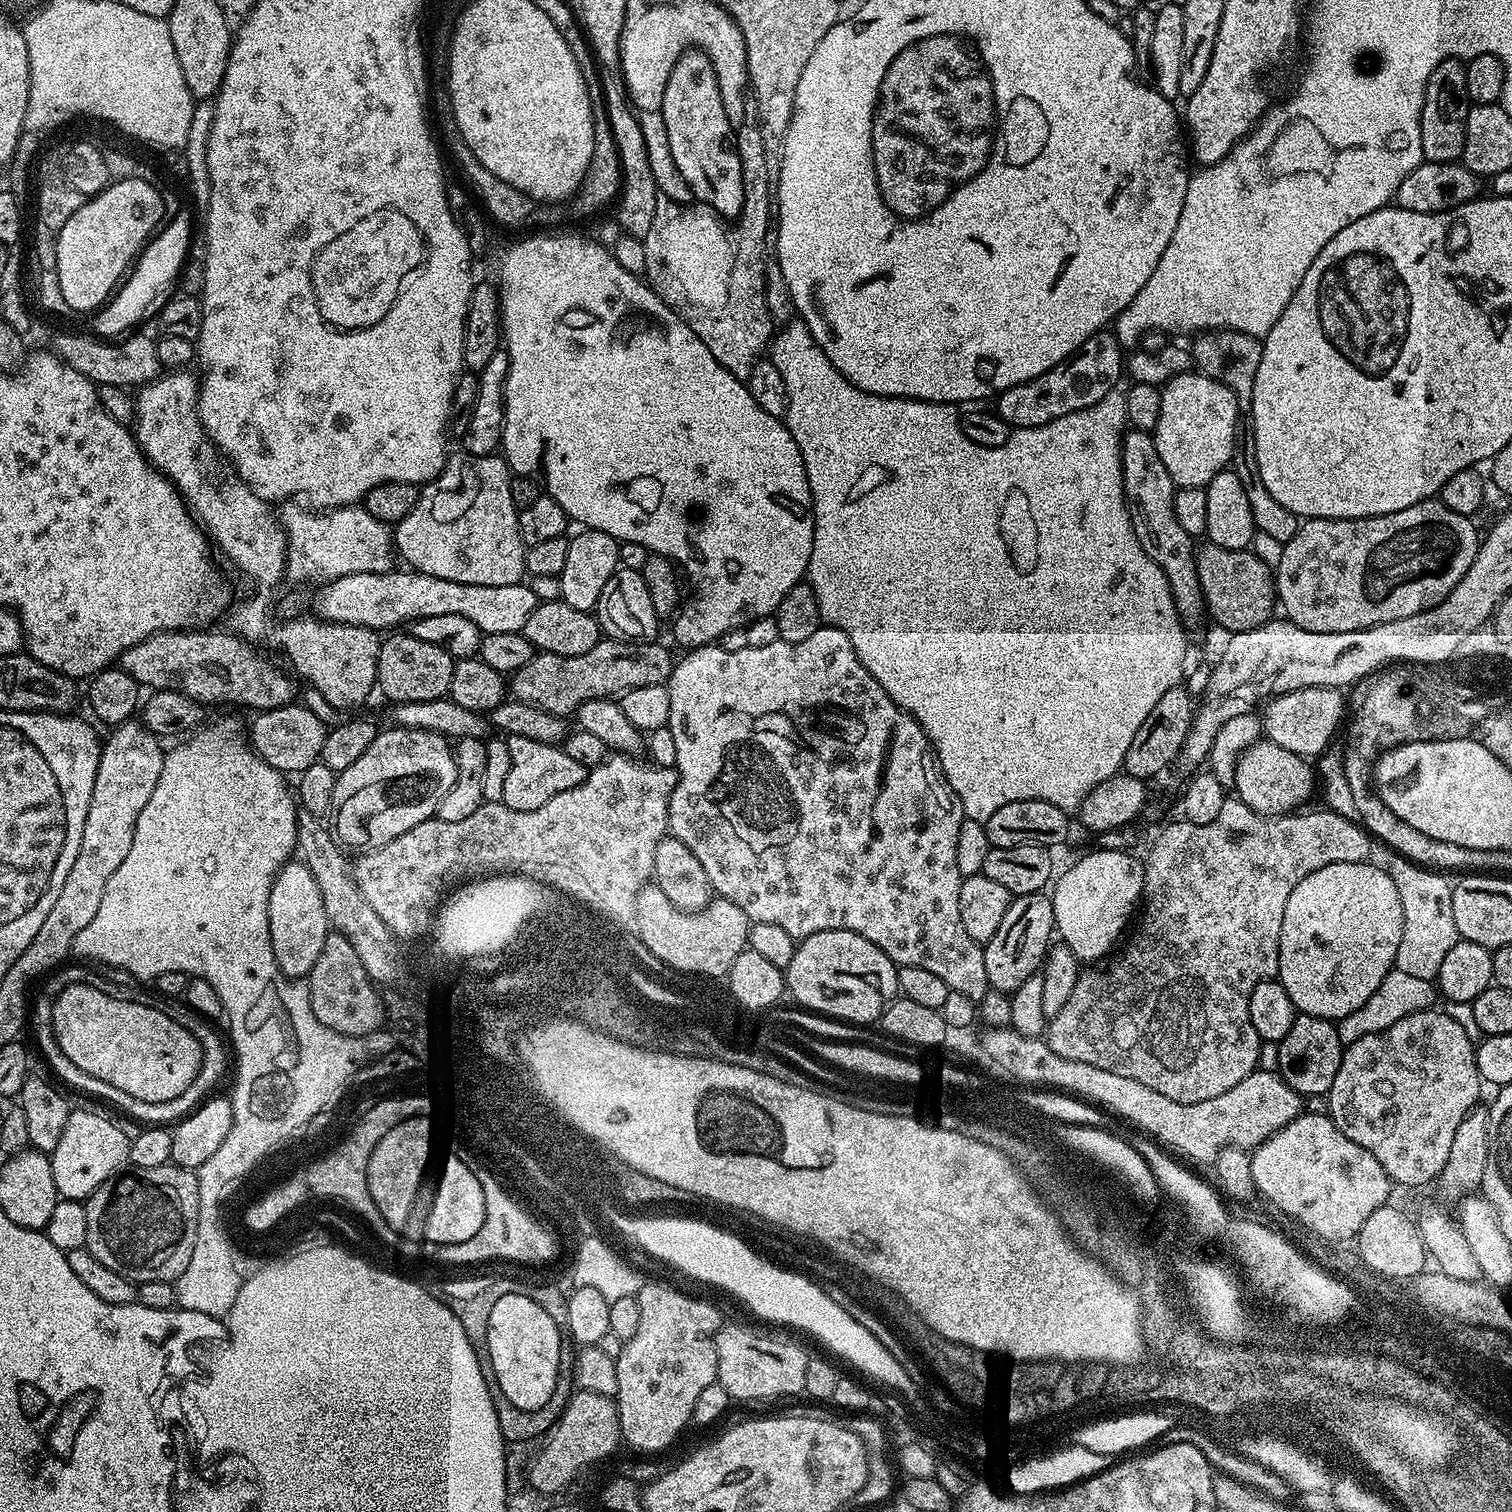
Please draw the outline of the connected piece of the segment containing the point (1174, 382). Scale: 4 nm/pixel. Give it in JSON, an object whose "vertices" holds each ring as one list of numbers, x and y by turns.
{"vertices":[[1189,370,1167,380,1160,388,1160,397,1162,410,1154,439,1166,474,1170,474,1176,488,1207,488,1214,474,1225,471,1232,463,1238,431,1236,419,1242,416,1236,395,1222,382]]}

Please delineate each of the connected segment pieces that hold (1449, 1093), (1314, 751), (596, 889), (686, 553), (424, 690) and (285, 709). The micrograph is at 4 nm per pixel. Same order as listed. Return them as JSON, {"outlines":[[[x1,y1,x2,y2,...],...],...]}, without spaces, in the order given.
{"outlines":[[[1434,1011,1411,1013,1388,1029,1347,1045,1326,1097,1327,1115,1332,1117,1338,1130,1342,1130,1350,1142,1358,1142,1362,1150,1370,1150,1378,1166,1386,1170,1396,1186,1405,1184,1416,1188,1431,1180,1433,1183,1446,1166,1446,1158,1450,1158,1450,1146,1458,1126,1462,1126,1462,1118,1481,1103,1482,1081,1476,1065,1474,1040,1454,1017]],[[1314,686,1273,696,1262,708,1262,732,1282,750,1305,758,1319,758,1333,743,1332,735,1340,724,1344,712,1343,695,1334,694,1333,689]],[[609,754,605,756,604,761,597,768,591,769,586,779,577,788,574,790,562,790,562,794,554,794,554,798,550,798,550,802,546,802,546,806,538,806,538,810,510,810,510,806,506,806,502,802,499,804,485,802,478,806,478,810,474,810,474,814,470,814,470,818,462,818,458,822,442,822,438,818,433,818,426,822,418,822,418,826,413,826,412,829,406,830,406,834,398,834,398,838,386,842,386,846,374,848,357,855,360,857,354,860,354,875,356,884,360,888,360,893,366,898,366,902,370,902,370,906,374,906,374,912,378,914,378,918,382,918,382,922,386,922,386,926,392,930,392,934,397,941,405,942,404,940,418,939,425,931,424,936,433,927,434,913,440,908,445,897,457,886,463,885,465,882,472,882,477,878,490,877,493,874,519,873,535,877,537,874,540,874,536,872,546,871,549,864,550,867,556,868,561,882,566,887,572,888,574,895,581,896,584,900,589,900,596,908,601,908,601,910,596,910,603,913,605,917,631,917,636,910,638,894,653,879,654,854,658,850,658,842,669,835,668,803,676,785,676,774,673,769,657,768,651,762,636,759,640,758,632,754]],[[587,235,528,236,525,240,520,240,517,244,510,245,501,254,500,265,497,266,496,272,500,275,498,295,500,297,502,348,508,354,508,373,506,374,506,382,504,383,504,429,502,430,500,442,502,445,502,455,507,460,509,469,517,476,535,477,537,475,536,471,541,468,544,471,544,480,542,479,543,491,547,495,552,496,554,502,558,502,558,506,562,506,562,510,566,510,569,521,576,523,577,520,580,526,584,528,602,530,606,534,613,536,617,542,638,542,642,546,646,546,649,553,666,556,669,560,679,565,686,580,686,575,688,575,688,580,692,583,693,590,696,591,696,597,689,604,687,601,677,611,674,619,671,621,671,624,673,623,672,636,681,644,681,649,691,650,701,648,704,644,717,643,720,636,726,634,730,629,743,628,753,624,758,618,773,615,778,602,782,602,782,598,786,598,786,594,790,594,790,590,795,584,801,583,805,579,808,571,808,563,810,562,810,550,814,546,814,518,812,517,810,482,806,474,802,450,798,450,798,442,794,442,794,438,787,426,784,425,783,419,774,414,766,414,766,410,762,410,762,406,758,406,758,402,754,402,754,394,750,394,747,383,739,380,734,374,730,374,730,370,726,370,718,362,718,358,714,358,714,354,710,354,710,350,706,350,706,342,702,342,702,338,698,338,698,334,694,334,694,330,690,330,690,326,684,324,679,314,674,310,670,310,670,306,666,306,666,302,662,302,662,298,652,289,651,284,645,282,641,277,630,274,630,270,625,270,623,266,618,266,618,258,614,258,609,249,603,248,598,242,594,242]],[[400,634,389,635,392,637,389,640,387,637,380,645,376,675,379,691,384,691,396,704,445,699,454,674,454,657,442,650,442,646,434,646,434,642,422,642,422,638,414,638,411,634,396,635]],[[300,702,266,708,253,716,256,717,252,720,252,732,250,728,250,747,266,763,274,766,274,770,285,774,299,774,319,761,322,742,326,742,329,726]]]}

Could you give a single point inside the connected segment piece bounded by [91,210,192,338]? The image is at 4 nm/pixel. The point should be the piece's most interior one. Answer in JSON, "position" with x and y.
{"position":[145,290]}

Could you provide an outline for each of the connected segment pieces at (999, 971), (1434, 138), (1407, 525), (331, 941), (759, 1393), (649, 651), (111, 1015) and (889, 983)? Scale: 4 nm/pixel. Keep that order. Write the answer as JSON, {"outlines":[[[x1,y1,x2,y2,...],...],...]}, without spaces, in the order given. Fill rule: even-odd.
{"outlines":[[[1047,891,1013,896,994,938,983,945,989,989,1011,994,1026,978,1037,975,1053,943,1055,926,1052,897]],[[1443,60,1434,66,1434,74,1426,82,1426,94,1422,106,1420,129,1422,130,1422,154,1427,162,1459,161,1464,155,1466,142,1466,118,1470,101,1466,90,1465,61]],[[1439,499,1423,500,1414,506,1406,506,1406,510,1398,510,1394,514,1382,514,1381,516,1371,516,1370,518,1358,518,1357,520,1309,520,1305,519,1301,523,1298,534,1290,538,1290,542,1282,550,1282,562,1274,565,1274,575,1276,577,1276,598,1279,607,1284,608,1283,615,1291,620,1293,624,1302,626,1302,630,1311,632,1349,632,1350,630,1362,630,1363,628,1373,628,1386,622,1394,622,1398,618,1410,618,1410,614,1418,614,1422,610,1432,608,1435,604,1440,604,1462,582,1466,570,1470,570,1470,562,1474,562,1476,552,1482,543,1481,537,1476,537,1476,528,1473,521,1462,514,1454,514,1445,504,1441,504]],[[329,931,318,960,306,977,308,997,318,1022,322,1022,330,1030,343,1030,344,1033,363,1032,375,1027,380,1017,380,1008,376,1003,376,996,373,996,372,989,368,986,369,981,354,946,350,946,343,932]],[[725,1323,716,1334,718,1370,716,1378,736,1400,772,1400,775,1396,800,1396,806,1386,806,1366,810,1359,796,1344,759,1336,748,1328]],[[602,638,586,654,559,656,542,652,526,666,511,673,510,692,523,704,533,704,555,716,571,717,582,702,590,698,619,697,638,686,667,685,674,656,660,642,635,644,625,640]],[[92,982,67,984,53,1000,52,1036,60,1047,59,1055,68,1063,78,1066,85,1076,107,1080,118,1091,147,1104,170,1102,170,1098,178,1098,200,1073,200,1063,204,1057,202,1042,194,1038,190,1030,178,1026,178,1022,174,1022,174,1018,170,1018,164,1009,153,1008,148,1002,111,996,98,990]],[[826,930,810,934,805,940,797,943,794,958,790,960,790,966,786,969,786,988,801,1009,855,1025,868,1026,879,1021,885,1008,897,999,897,971,897,965,893,964,886,954,882,954,882,950,874,946,874,942,866,942,866,938,850,930]]]}

